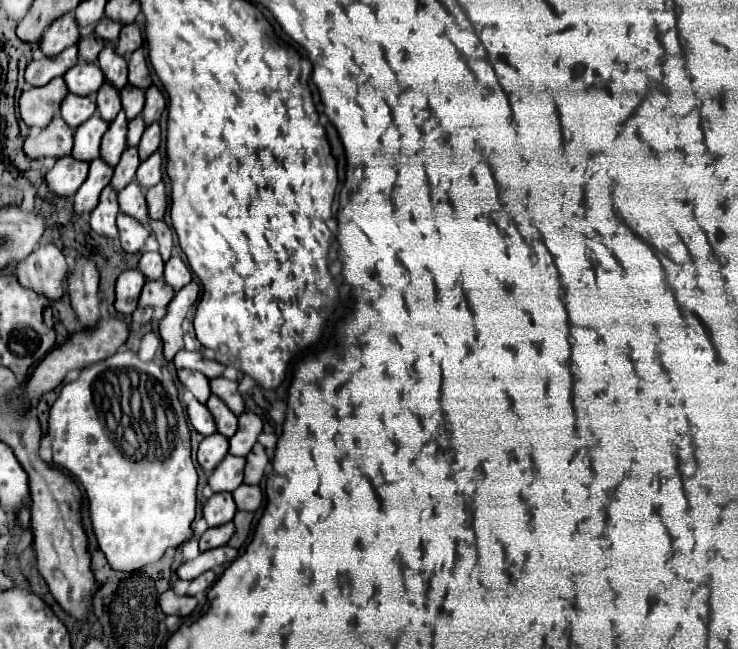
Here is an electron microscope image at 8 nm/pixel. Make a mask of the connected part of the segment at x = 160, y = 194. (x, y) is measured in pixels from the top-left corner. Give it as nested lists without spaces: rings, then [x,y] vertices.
[[[164,181],[148,189],[146,201],[148,201],[148,215],[150,215],[150,219],[162,219],[164,213],[166,213],[166,205],[168,205],[168,195],[166,195]]]

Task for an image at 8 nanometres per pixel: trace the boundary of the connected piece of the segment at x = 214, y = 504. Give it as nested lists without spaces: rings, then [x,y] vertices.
[[[214,493],[204,505],[204,519],[208,521],[210,527],[218,527],[232,521],[234,513],[236,505],[232,493]]]

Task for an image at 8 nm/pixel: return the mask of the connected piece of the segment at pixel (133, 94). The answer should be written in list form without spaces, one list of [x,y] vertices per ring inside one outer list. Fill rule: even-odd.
[[[124,85],[120,89],[120,97],[122,97],[122,109],[126,111],[128,119],[134,119],[142,109],[144,109],[144,91],[134,87],[134,85]]]

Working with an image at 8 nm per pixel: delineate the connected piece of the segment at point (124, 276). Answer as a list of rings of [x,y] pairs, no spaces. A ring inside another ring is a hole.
[[[128,269],[124,273],[120,273],[118,281],[116,281],[116,311],[124,313],[124,315],[132,315],[138,307],[138,295],[140,289],[144,285],[146,277],[138,271],[138,269]]]

